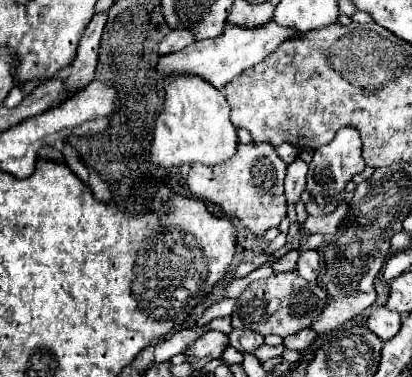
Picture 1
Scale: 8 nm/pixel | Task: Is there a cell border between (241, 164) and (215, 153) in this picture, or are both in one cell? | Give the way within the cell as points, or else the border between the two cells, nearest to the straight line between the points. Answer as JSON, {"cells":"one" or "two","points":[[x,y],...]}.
{"cells":"two","points":[[191,166],[197,164],[208,167],[222,166],[226,161],[234,158],[234,155],[238,152],[239,144]]}

